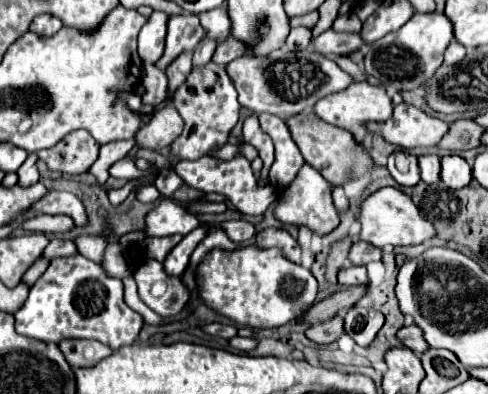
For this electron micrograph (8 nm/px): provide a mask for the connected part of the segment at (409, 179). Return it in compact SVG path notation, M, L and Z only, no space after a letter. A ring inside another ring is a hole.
M394 152L388 156L386 164L390 176L400 184L400 186L416 186L420 180L420 170L416 156L410 156L406 152Z

